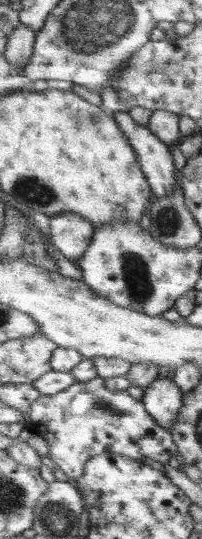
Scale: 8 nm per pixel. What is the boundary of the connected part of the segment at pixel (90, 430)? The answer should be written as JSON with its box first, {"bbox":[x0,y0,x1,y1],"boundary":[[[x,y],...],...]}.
{"bbox":[30,377,178,480],"boundary":[[[97,377],[88,381],[73,384],[67,390],[55,395],[43,395],[33,404],[30,412],[30,429],[43,436],[49,446],[49,456],[56,467],[69,478],[77,480],[85,474],[85,465],[94,456],[105,453],[117,453],[142,462],[143,458],[151,458],[166,465],[173,456],[177,456],[178,445],[175,444],[172,432],[163,428],[150,412],[142,400],[135,400],[127,390],[115,392],[106,386],[106,380]]]}

